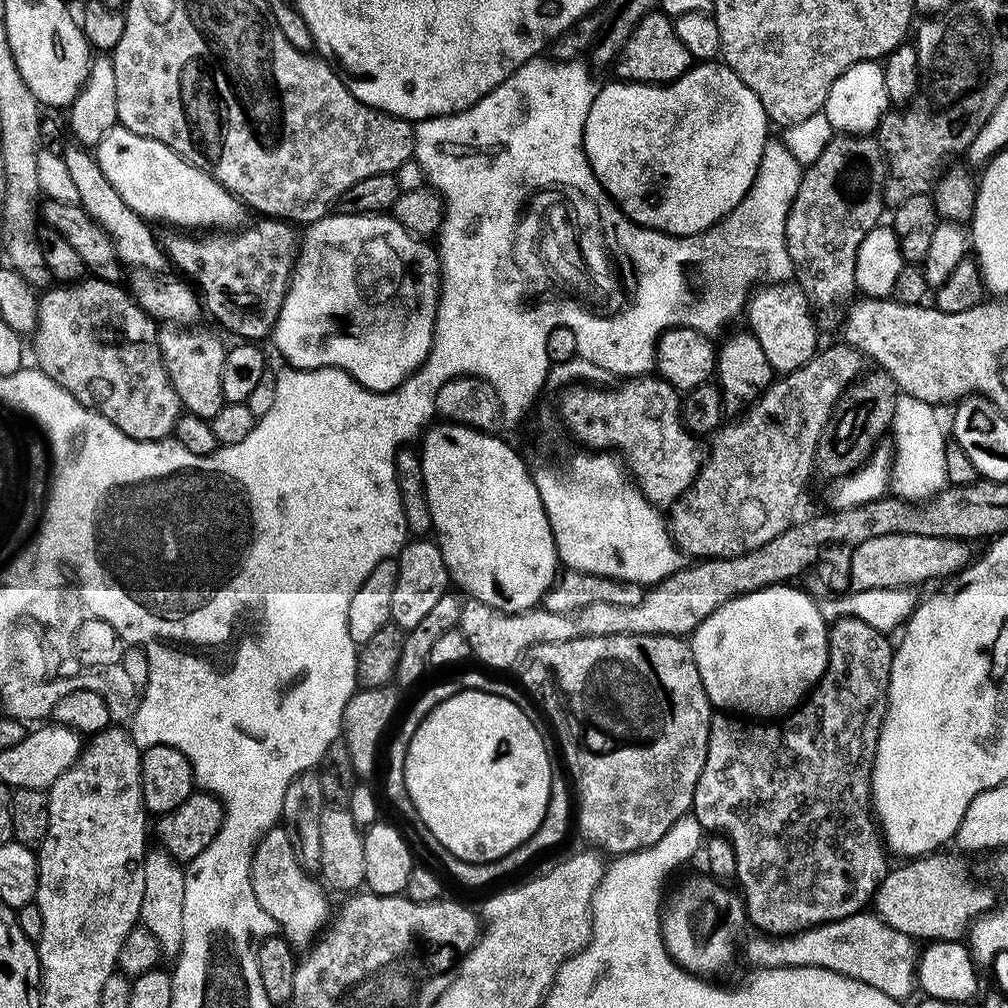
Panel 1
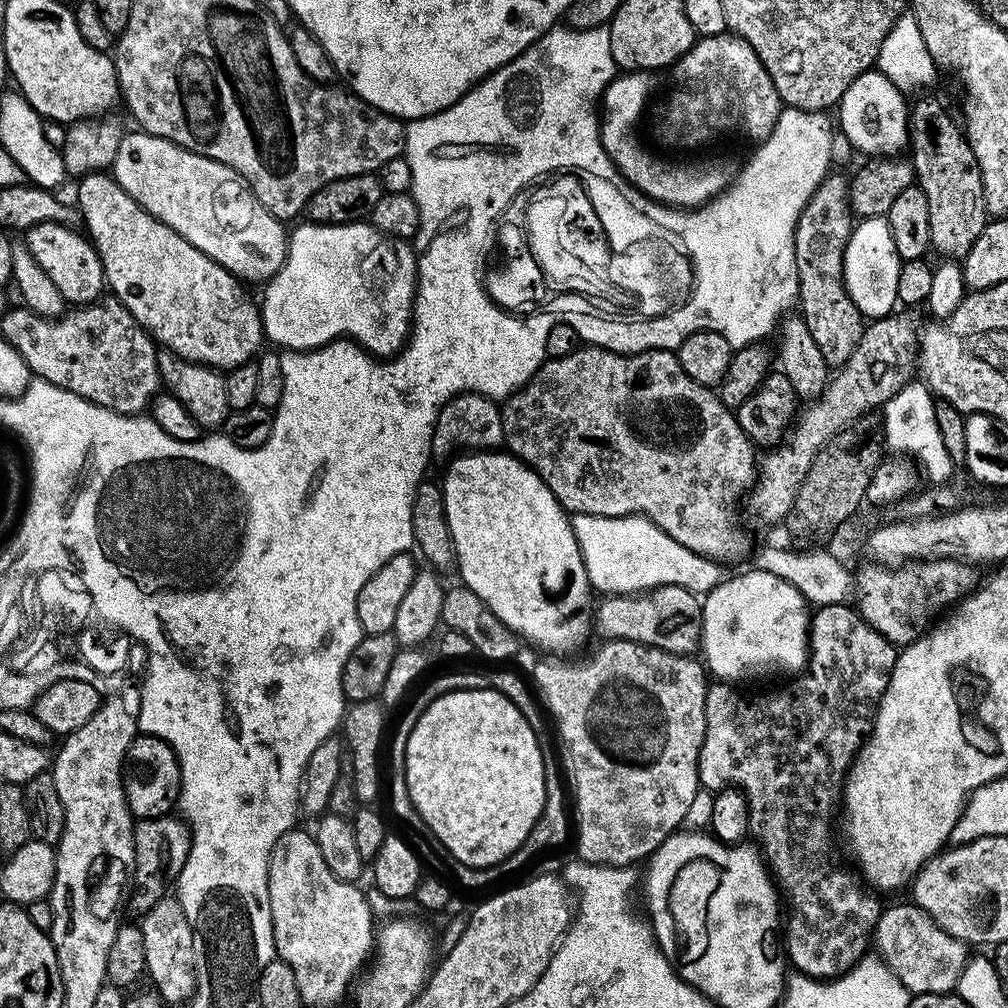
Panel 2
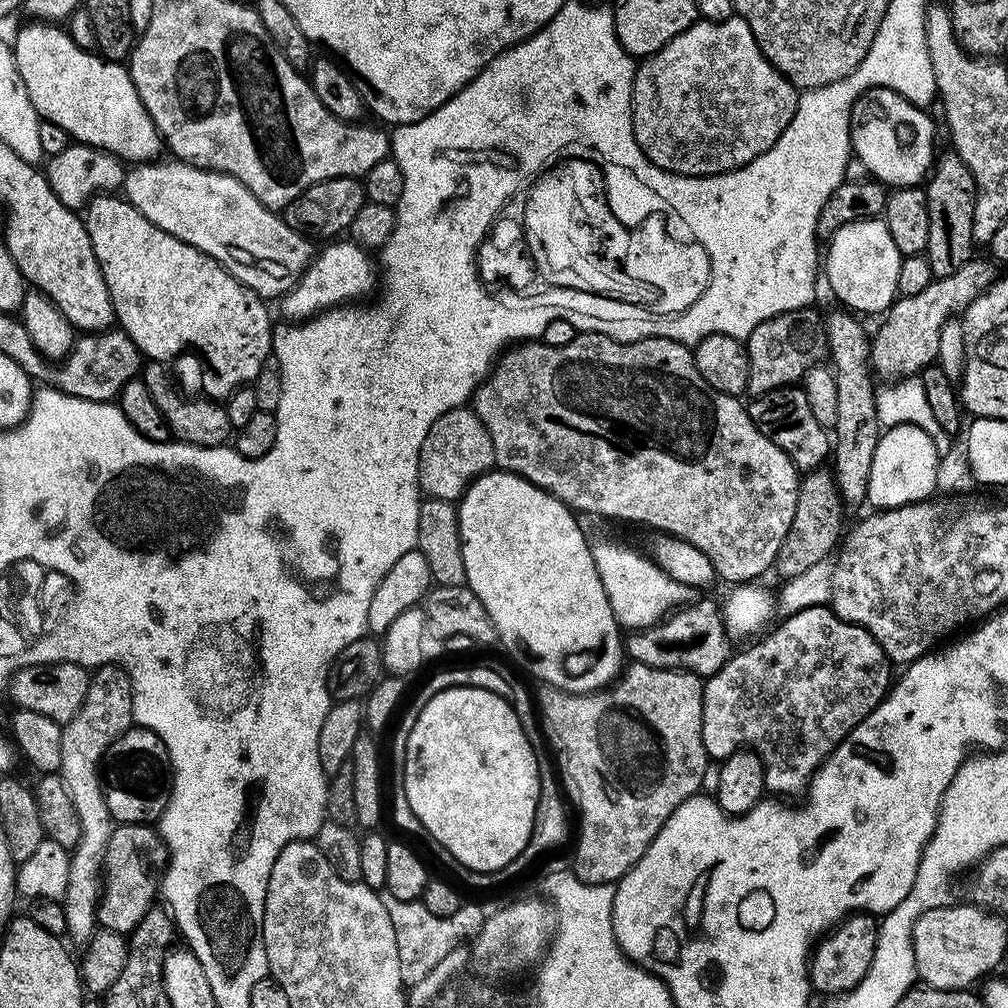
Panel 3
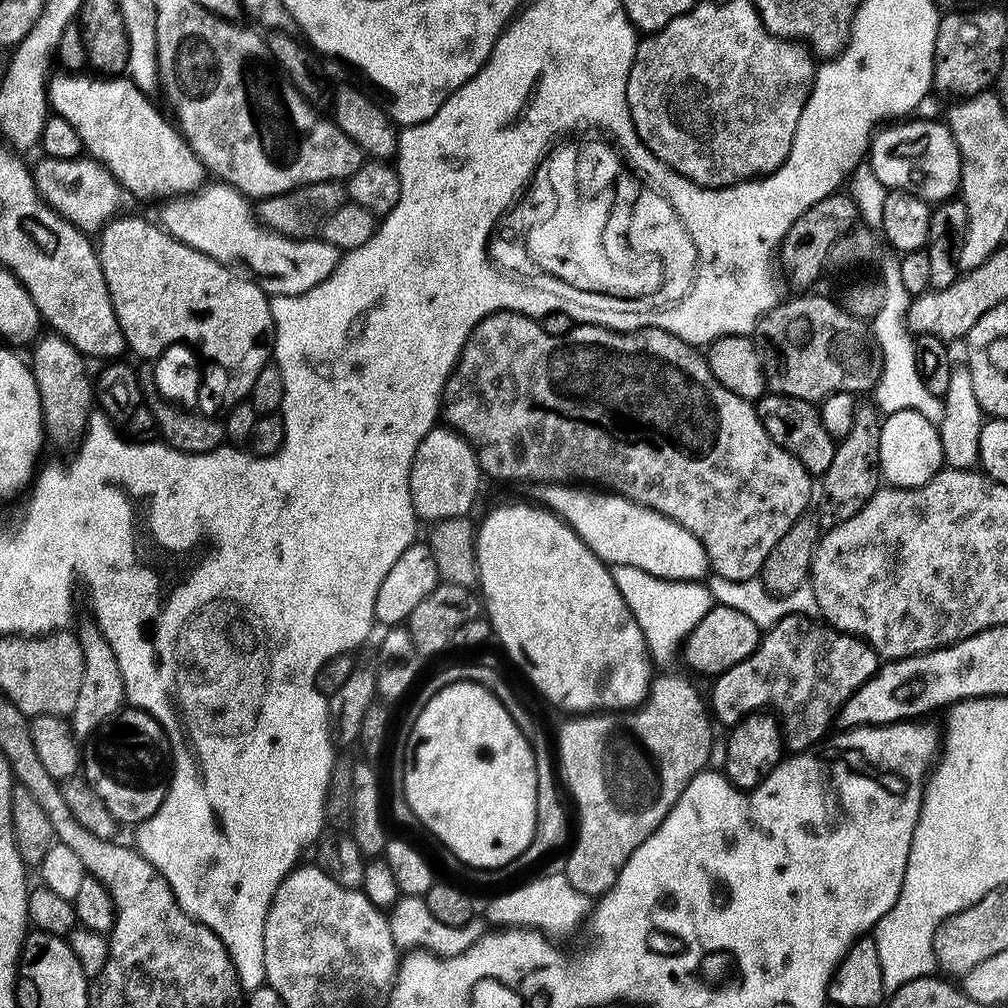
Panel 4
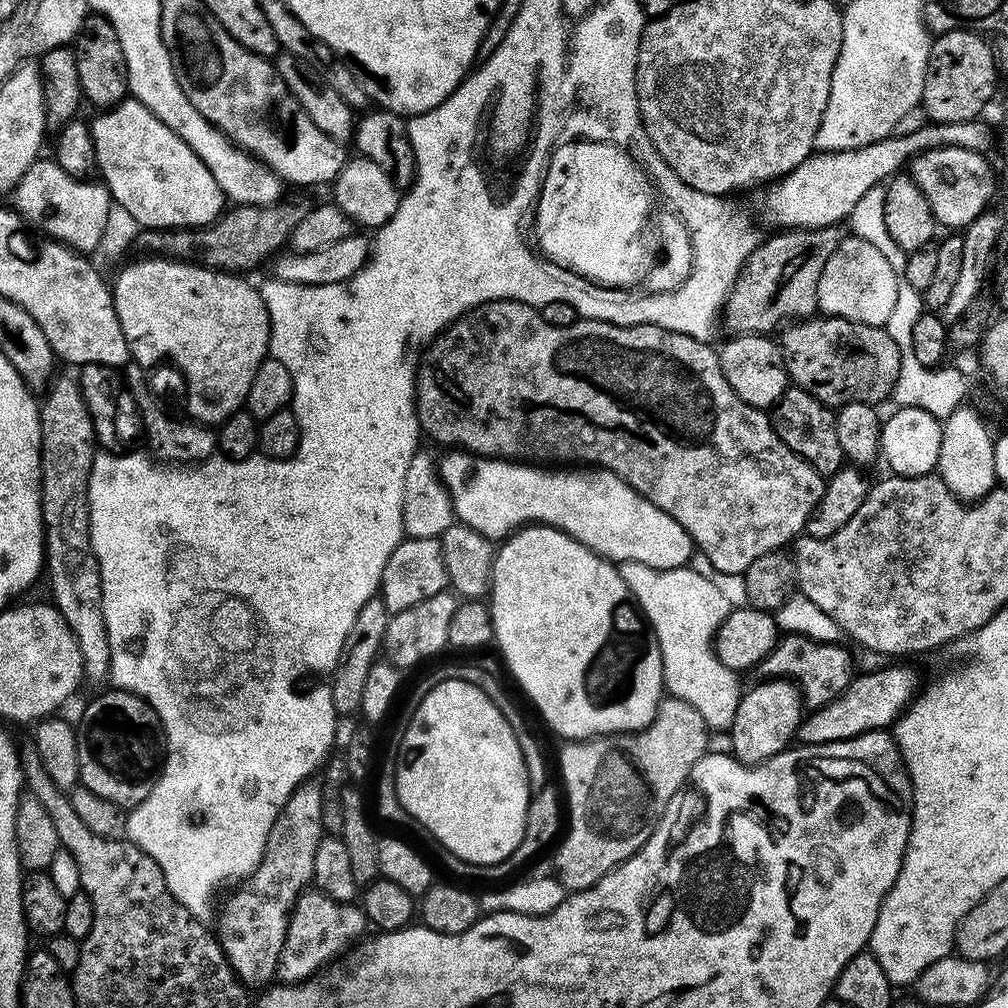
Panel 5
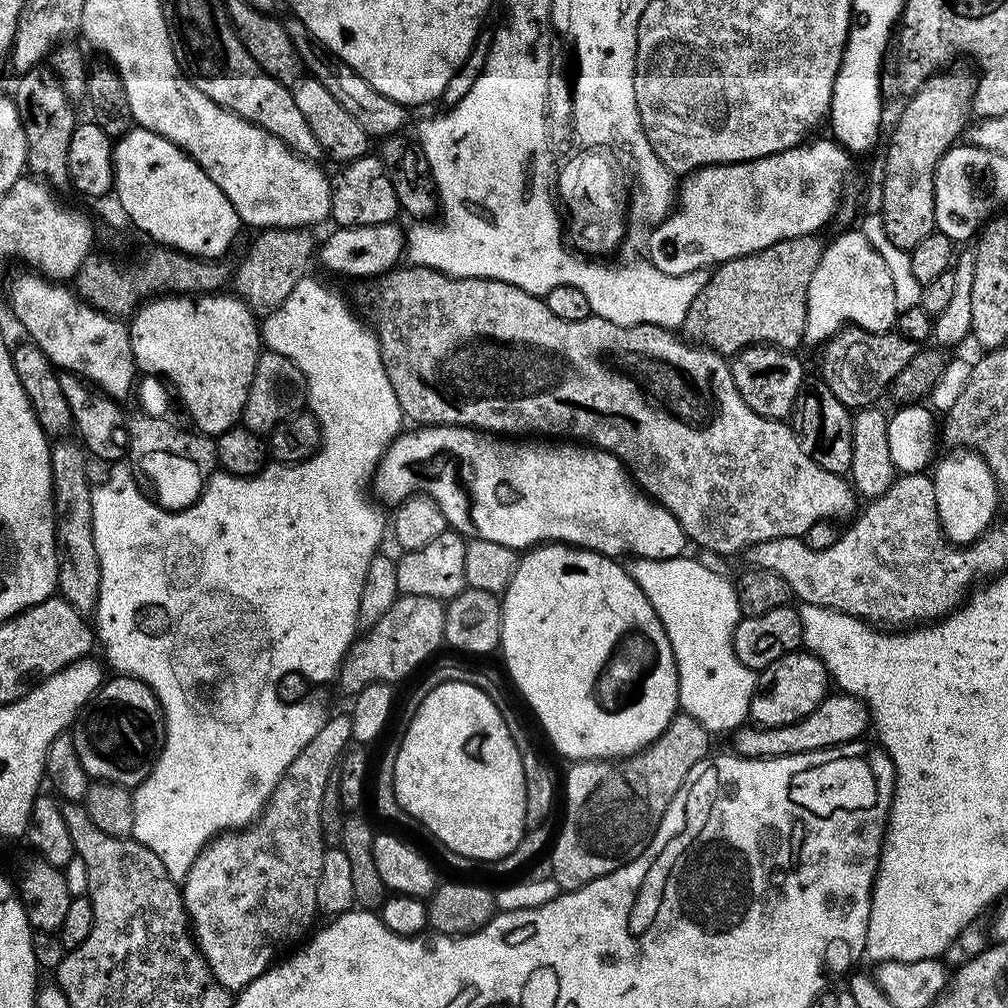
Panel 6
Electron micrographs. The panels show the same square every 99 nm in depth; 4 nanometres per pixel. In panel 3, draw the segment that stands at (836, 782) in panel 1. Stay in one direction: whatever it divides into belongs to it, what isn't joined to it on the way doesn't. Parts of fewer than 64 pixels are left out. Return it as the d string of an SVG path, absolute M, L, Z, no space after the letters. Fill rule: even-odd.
M819 604L810 606L806 610L789 612L783 617L784 621L773 630L769 636L761 635L749 648L744 648L729 656L728 660L716 673L704 680L704 693L702 694L702 746L706 746L706 754L716 762L724 760L727 756L741 751L745 746L755 751L764 763L764 786L769 793L775 794L780 798L799 797L807 793L808 783L812 780L812 775L816 769L823 764L824 759L832 753L842 743L854 729L861 724L871 712L879 706L888 695L890 685L894 680L893 665L888 656L882 650L882 646L873 638L862 626L846 622L838 618L838 614L833 612L831 607ZM853 914L840 921L815 945L810 956L810 979L813 993L839 998L847 996L866 978L874 962L880 926L871 914Z

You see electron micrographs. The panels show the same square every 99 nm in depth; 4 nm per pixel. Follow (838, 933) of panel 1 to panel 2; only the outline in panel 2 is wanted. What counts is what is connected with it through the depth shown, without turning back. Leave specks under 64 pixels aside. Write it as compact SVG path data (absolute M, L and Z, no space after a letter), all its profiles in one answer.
M911 902L896 904L893 908L885 907L881 911L874 933L874 948L880 951L877 952L879 959L887 963L893 974L902 982L902 986L906 986L909 993L912 994L922 992L951 993L955 989L956 983L960 981L962 970L970 959L969 945L946 934L946 930L939 928L921 908Z

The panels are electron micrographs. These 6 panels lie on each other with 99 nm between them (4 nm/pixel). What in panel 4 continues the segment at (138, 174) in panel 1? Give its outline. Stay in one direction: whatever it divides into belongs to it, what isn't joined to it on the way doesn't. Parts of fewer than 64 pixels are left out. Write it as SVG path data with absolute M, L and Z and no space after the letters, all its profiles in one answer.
M210 184L187 196L165 199L159 205L160 227L179 244L190 246L227 268L247 274L269 297L301 296L336 273L342 252L331 240L295 240L265 228L249 197L230 184Z

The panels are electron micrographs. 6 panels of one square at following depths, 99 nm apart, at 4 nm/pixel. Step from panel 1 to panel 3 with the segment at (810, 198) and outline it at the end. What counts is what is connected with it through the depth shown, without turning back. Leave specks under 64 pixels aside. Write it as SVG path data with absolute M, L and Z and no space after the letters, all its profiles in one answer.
M836 306L829 316L823 317L826 352L830 360L832 356L830 367L838 382L838 418L834 425L834 447L830 452L830 464L834 469L836 485L840 487L841 501L848 506L863 505L867 501L870 466L882 433L876 413L878 388L877 385L872 385L874 376L870 371L870 332L855 319L857 317L851 311L840 306Z

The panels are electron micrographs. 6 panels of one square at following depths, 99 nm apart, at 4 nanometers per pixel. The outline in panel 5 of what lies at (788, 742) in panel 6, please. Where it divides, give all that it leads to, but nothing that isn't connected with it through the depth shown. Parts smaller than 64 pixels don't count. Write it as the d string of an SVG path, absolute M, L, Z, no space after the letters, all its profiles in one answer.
M880 668L877 672L857 675L837 700L809 711L800 722L795 739L801 745L829 744L839 740L852 740L867 732L888 730L899 720L904 709L917 695L916 672L912 668Z

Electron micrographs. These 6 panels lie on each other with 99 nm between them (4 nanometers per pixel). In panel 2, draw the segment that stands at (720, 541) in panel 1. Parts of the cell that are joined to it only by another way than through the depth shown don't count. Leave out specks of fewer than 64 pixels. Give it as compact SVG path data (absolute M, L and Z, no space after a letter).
M899 312L880 319L873 319L865 327L862 342L858 342L854 354L850 354L846 363L831 373L823 394L816 397L815 400L805 403L799 409L786 439L779 447L775 450L765 451L768 453L765 456L763 453L759 457L758 475L746 496L748 512L754 519L761 520L764 524L776 524L779 520L780 523L787 521L788 517L792 515L798 486L802 486L802 478L806 478L806 470L810 470L810 466L822 450L822 446L826 446L826 442L830 442L833 436L838 435L848 425L853 424L860 416L867 416L873 410L883 409L884 404L894 398L913 379L914 369L918 364L918 324L916 328L914 317Z

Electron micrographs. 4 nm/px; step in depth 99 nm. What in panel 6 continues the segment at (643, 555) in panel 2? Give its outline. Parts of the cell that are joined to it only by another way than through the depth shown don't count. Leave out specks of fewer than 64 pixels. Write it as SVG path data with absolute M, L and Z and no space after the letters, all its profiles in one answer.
M688 554L661 560L638 556L629 559L626 567L670 638L678 670L679 711L697 720L709 734L735 732L749 719L757 677L734 654L734 630L742 619L735 583L720 572L706 570L698 558L691 560Z

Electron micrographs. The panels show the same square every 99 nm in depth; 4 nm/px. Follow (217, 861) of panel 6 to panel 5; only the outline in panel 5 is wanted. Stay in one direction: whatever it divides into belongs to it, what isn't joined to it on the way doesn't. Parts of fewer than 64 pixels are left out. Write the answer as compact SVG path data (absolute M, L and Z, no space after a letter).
M305 782L286 802L272 828L264 861L245 883L248 885L233 898L228 924L222 925L218 931L219 942L236 976L253 989L263 989L277 979L280 955L288 934L288 920L300 896L313 883L314 853L318 851L318 842L322 842L326 835L322 820L322 798L323 790L319 783Z

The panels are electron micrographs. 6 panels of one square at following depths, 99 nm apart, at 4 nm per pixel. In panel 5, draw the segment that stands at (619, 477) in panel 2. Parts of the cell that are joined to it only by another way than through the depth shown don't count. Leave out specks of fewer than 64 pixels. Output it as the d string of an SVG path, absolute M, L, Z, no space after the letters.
M495 300L489 304L482 304L475 309L471 314L459 319L454 325L456 331L456 341L448 348L448 353L444 357L436 356L432 360L432 364L428 364L423 369L419 369L416 378L416 413L420 419L420 426L425 437L428 436L432 440L437 440L440 444L448 444L444 446L451 446L456 450L463 450L473 453L478 456L486 456L489 458L499 458L501 460L515 460L517 462L540 462L545 456L545 461L555 462L560 466L572 466L579 462L584 466L603 466L608 471L618 474L633 488L638 494L642 494L648 499L651 504L658 510L662 510L666 514L670 514L670 518L674 518L674 522L678 522L678 526L682 526L686 530L686 534L690 537L693 545L706 558L710 558L710 562L714 562L714 566L718 570L722 570L726 574L734 574L739 576L748 571L748 568L754 562L758 562L758 558L762 558L766 554L783 549L784 543L795 541L797 537L804 532L806 522L810 518L810 514L814 510L814 506L818 506L818 502L824 493L824 486L826 483L825 477L821 476L819 472L814 471L807 462L798 454L794 454L790 449L780 441L778 434L772 429L772 422L767 411L750 406L746 402L742 402L742 398L738 398L734 394L734 390L730 386L730 382L726 382L726 374L722 374L722 366L720 365L720 353L711 343L704 343L695 340L694 337L688 337L686 334L674 333L669 329L664 329L662 326L656 325L630 325L628 327L620 327L618 325L610 324L602 320L577 319L575 324L566 326L550 326L550 322L546 322L540 317L537 309L531 308L529 304L523 304L517 300Z

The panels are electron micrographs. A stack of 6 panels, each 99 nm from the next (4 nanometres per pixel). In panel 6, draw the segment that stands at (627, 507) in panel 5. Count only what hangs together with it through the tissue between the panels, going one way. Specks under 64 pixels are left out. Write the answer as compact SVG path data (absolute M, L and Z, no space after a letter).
M429 424L411 430L413 432L401 431L376 466L370 488L377 501L385 500L389 506L395 506L408 496L426 495L442 510L449 529L468 538L498 542L517 550L555 542L586 548L601 556L645 556L659 560L674 558L685 551L682 526L678 526L661 504L653 503L630 482L624 465L603 448L581 446L576 442L545 442L540 438L501 438L478 428L453 424Z

